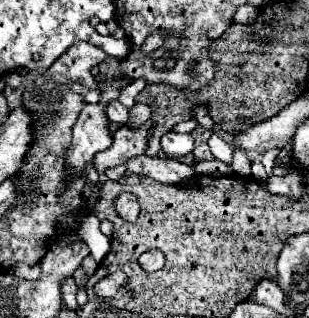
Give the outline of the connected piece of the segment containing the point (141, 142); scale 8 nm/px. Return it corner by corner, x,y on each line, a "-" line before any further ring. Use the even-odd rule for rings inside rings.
149,119
149,123
143,123
137,129
131,129
127,125
117,129
115,137
113,137
113,145
107,151
103,151
101,155
95,157
97,171
105,173
107,167
121,165
121,163
129,161
131,157
137,157
137,155
145,153
147,145
149,145
151,131
153,131
153,121
151,119

